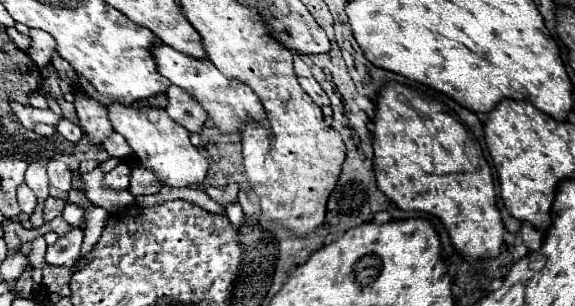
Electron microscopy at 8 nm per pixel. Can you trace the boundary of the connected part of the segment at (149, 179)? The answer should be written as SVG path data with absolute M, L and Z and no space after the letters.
M138 166L138 168L132 170L132 182L130 182L130 188L128 190L134 196L140 196L140 194L156 194L160 188L162 188L162 184L160 184L160 180L156 178L156 174L152 170L142 168L142 166Z

